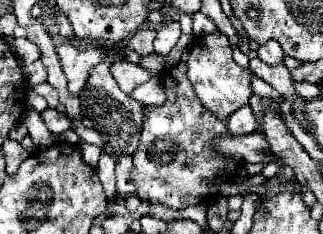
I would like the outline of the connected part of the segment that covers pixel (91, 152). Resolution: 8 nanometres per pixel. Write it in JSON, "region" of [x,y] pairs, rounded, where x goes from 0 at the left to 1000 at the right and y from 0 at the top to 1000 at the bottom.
{"region":[[[245,607],[245,641],[257,650],[257,675],[276,709],[300,709],[300,684],[313,667],[313,632],[307,624],[288,624],[288,615],[269,615],[269,607]]]}

